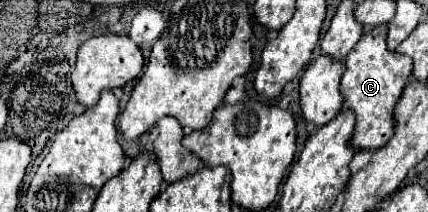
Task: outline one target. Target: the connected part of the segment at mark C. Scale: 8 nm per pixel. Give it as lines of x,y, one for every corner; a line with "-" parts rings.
386,23
382,27
372,27
362,35
356,47
346,57
346,71
342,75
340,93
344,105
356,113
354,127
354,147
356,149
378,149
394,135
394,107
402,97
402,91
410,79
412,63
408,55
390,51
386,47

